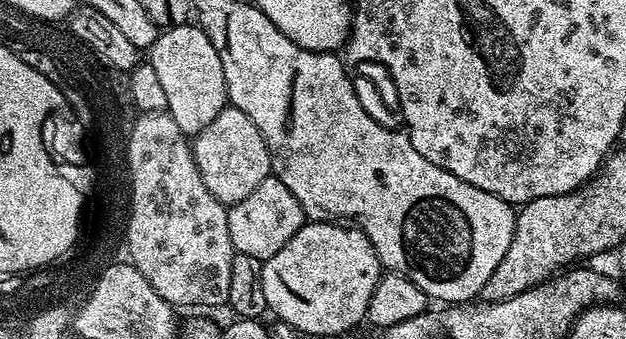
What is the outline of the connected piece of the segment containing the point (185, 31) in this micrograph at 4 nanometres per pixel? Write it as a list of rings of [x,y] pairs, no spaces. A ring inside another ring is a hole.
[[[188,22],[176,28],[162,29],[154,46],[149,49],[149,62],[153,70],[157,70],[157,78],[165,90],[167,111],[183,132],[194,134],[205,130],[205,126],[209,126],[209,122],[213,122],[213,118],[228,107],[227,83],[221,58],[198,23]]]

